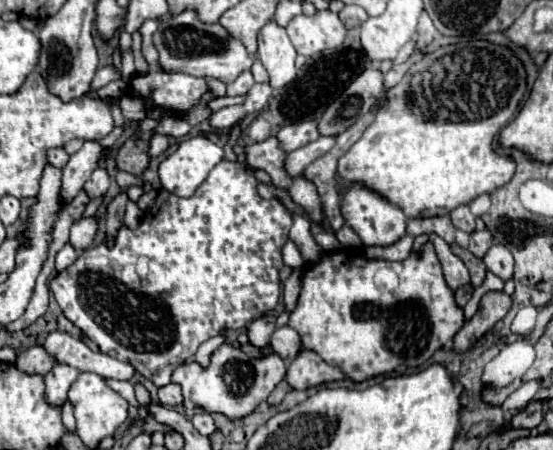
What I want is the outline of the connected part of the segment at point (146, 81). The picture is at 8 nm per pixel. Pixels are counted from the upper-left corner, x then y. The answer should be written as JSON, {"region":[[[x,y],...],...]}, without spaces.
{"region":[[[146,19],[140,27],[140,35],[142,35],[142,55],[148,61],[148,71],[146,75],[134,75],[128,83],[128,89],[124,91],[130,97],[138,97],[142,99],[146,109],[164,109],[166,113],[170,113],[172,117],[182,117],[188,109],[192,109],[194,105],[200,103],[202,95],[210,91],[208,83],[204,77],[194,77],[194,75],[186,75],[186,73],[170,73],[164,71],[160,61],[158,61],[158,51],[152,43],[152,35],[158,29],[160,19]]]}

